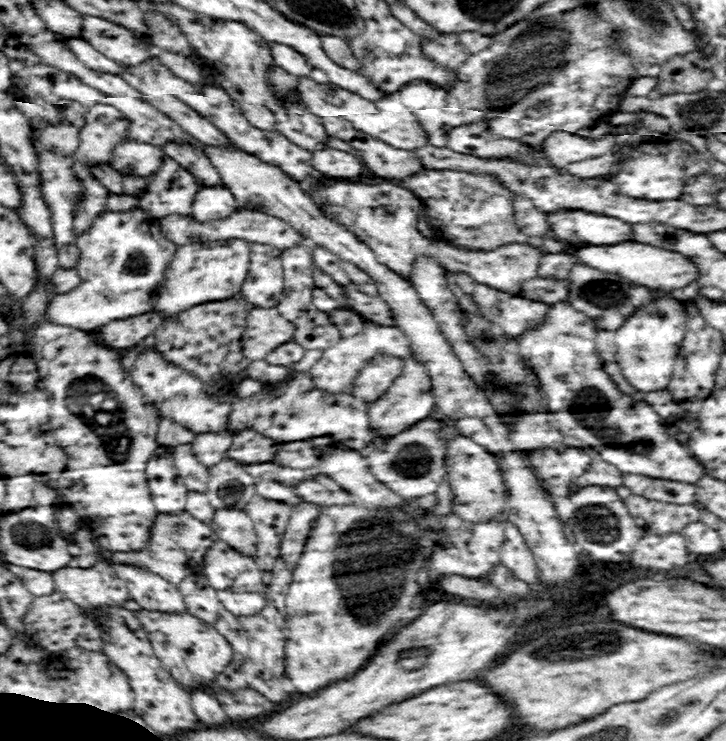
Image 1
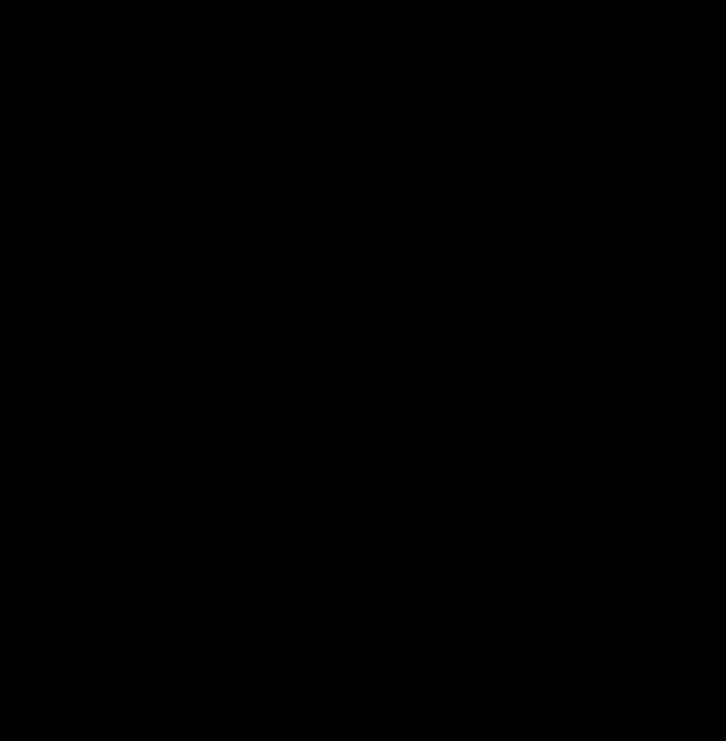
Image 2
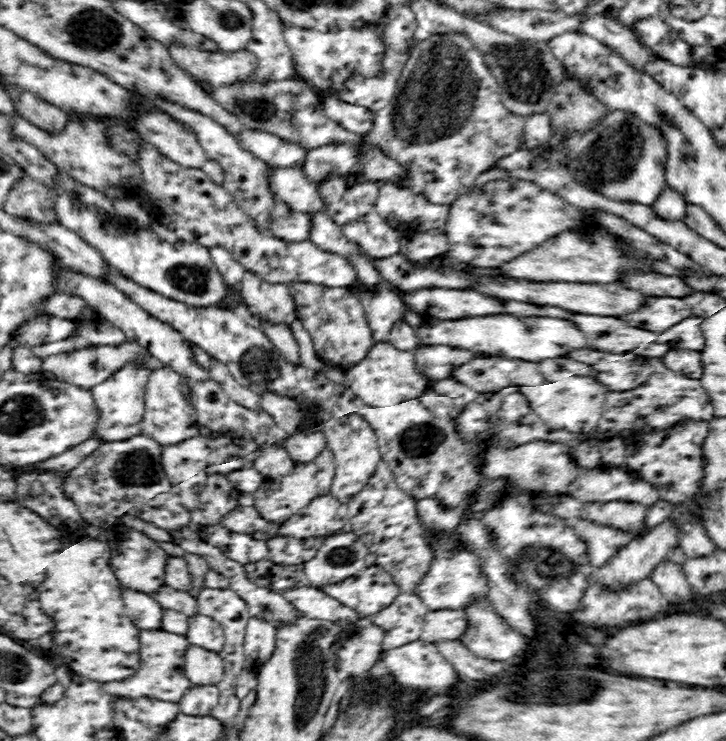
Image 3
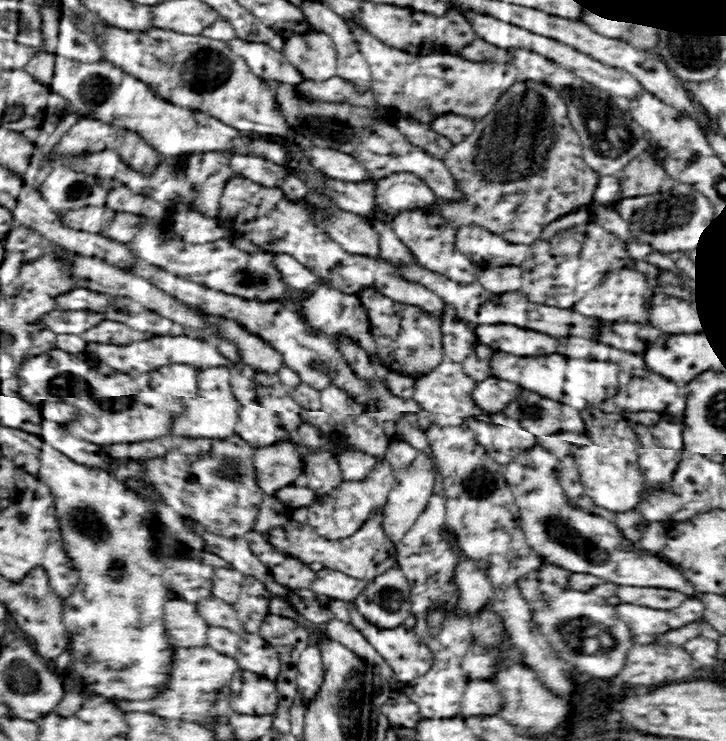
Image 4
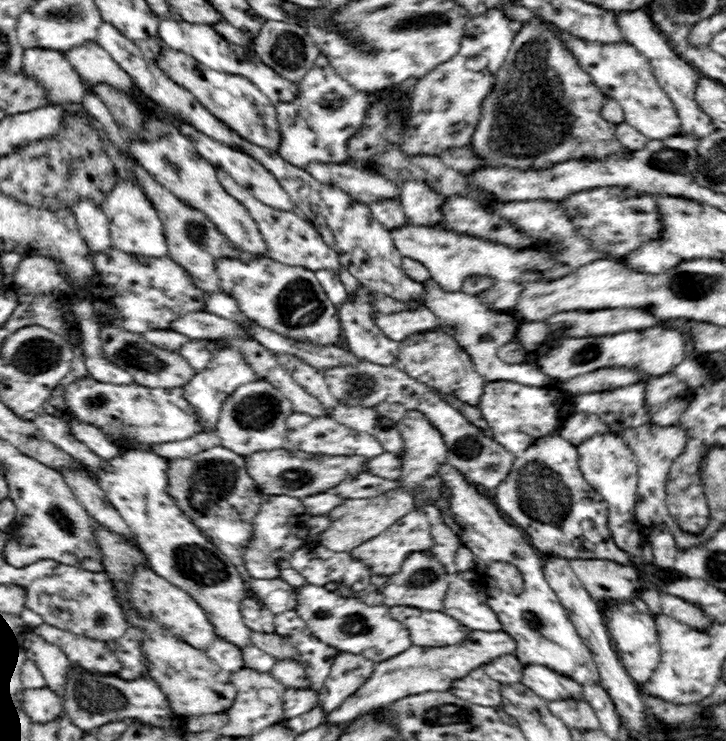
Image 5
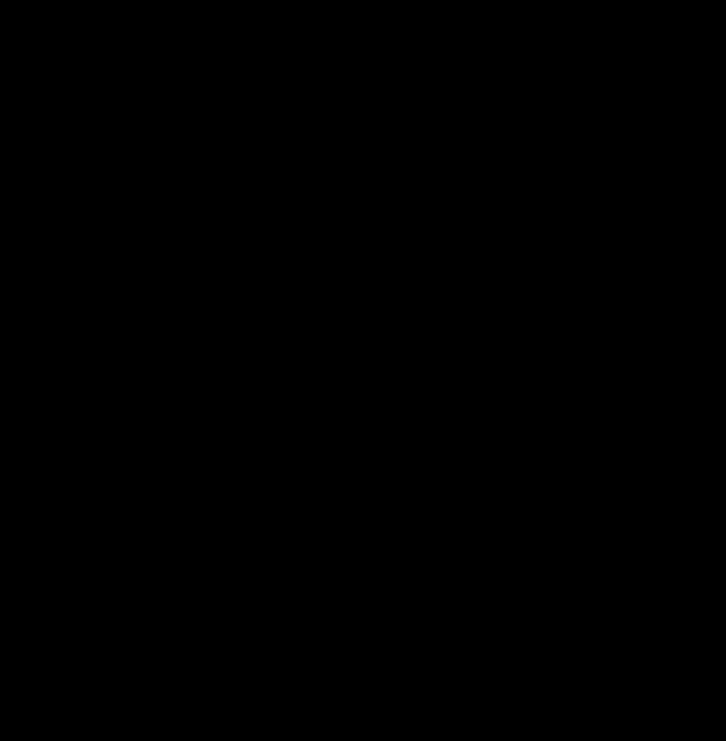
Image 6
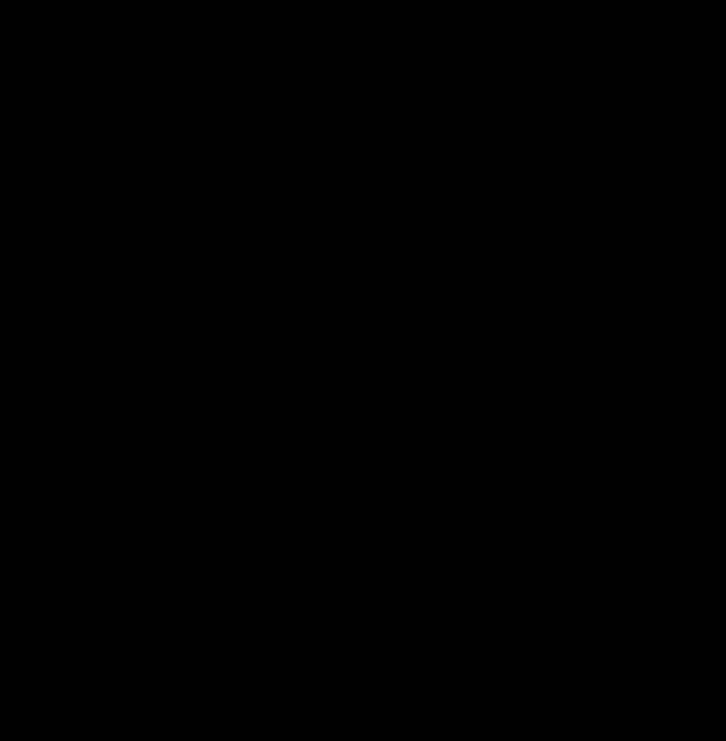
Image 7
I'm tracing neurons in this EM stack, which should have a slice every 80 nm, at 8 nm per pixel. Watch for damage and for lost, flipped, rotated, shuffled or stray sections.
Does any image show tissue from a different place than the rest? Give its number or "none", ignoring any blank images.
none

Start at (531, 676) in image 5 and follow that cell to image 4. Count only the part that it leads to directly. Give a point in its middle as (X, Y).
(481, 698)

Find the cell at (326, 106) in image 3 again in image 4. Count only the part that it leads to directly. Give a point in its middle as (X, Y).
(421, 135)

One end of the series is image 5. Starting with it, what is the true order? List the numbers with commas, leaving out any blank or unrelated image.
5, 3, 4, 1

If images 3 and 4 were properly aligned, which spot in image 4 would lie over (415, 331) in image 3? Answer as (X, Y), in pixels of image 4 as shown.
(488, 362)

